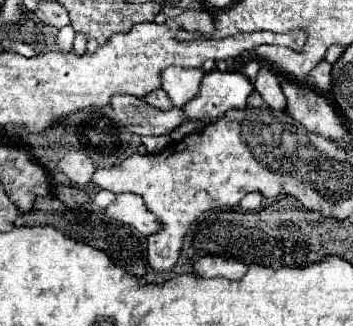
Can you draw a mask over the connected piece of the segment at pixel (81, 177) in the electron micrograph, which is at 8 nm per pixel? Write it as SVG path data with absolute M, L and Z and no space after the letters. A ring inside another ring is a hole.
M70 149L62 161L60 161L62 173L74 183L74 185L88 185L94 175L94 163L82 149Z

